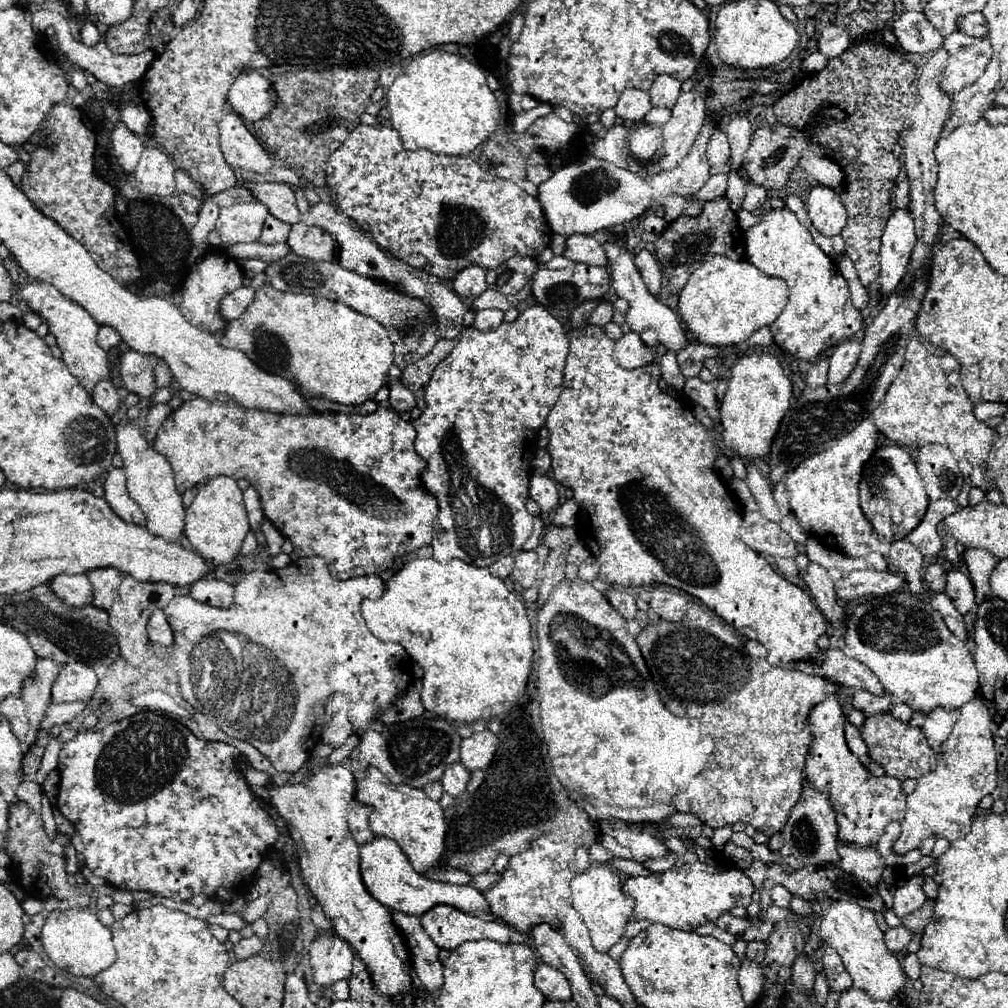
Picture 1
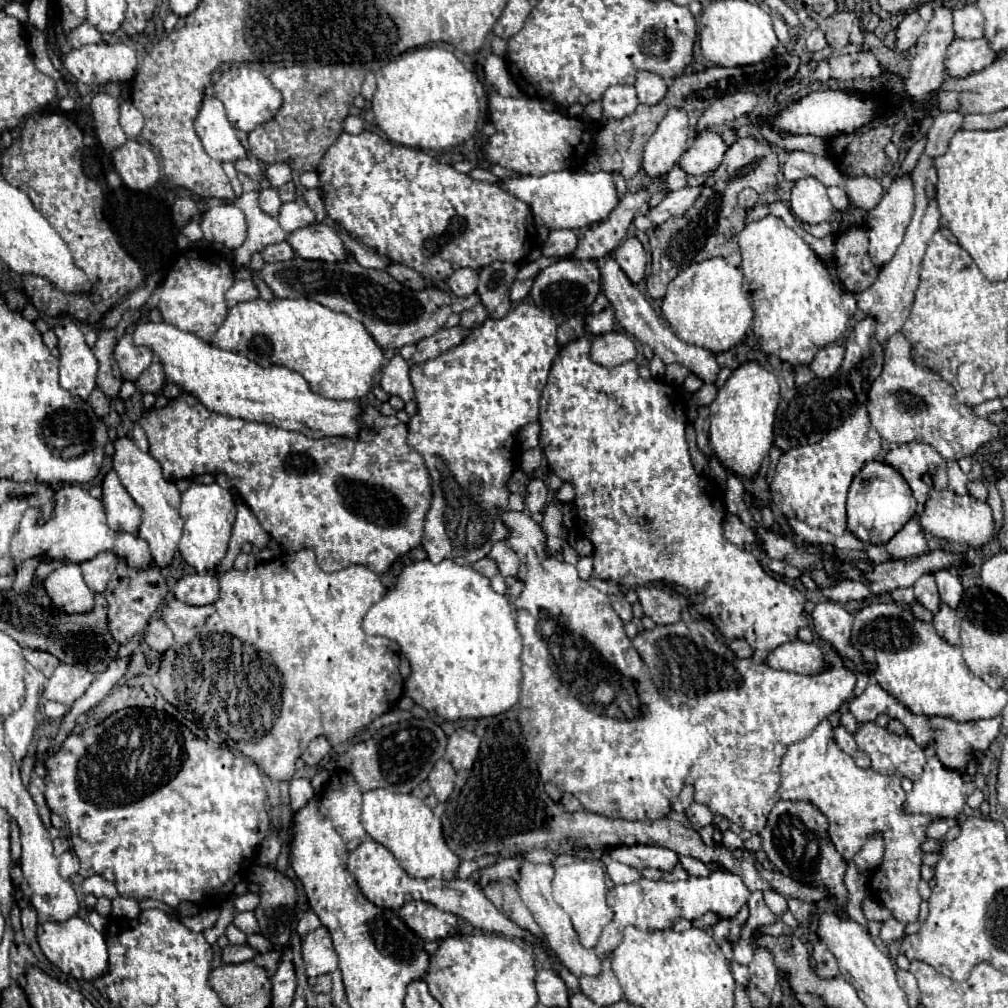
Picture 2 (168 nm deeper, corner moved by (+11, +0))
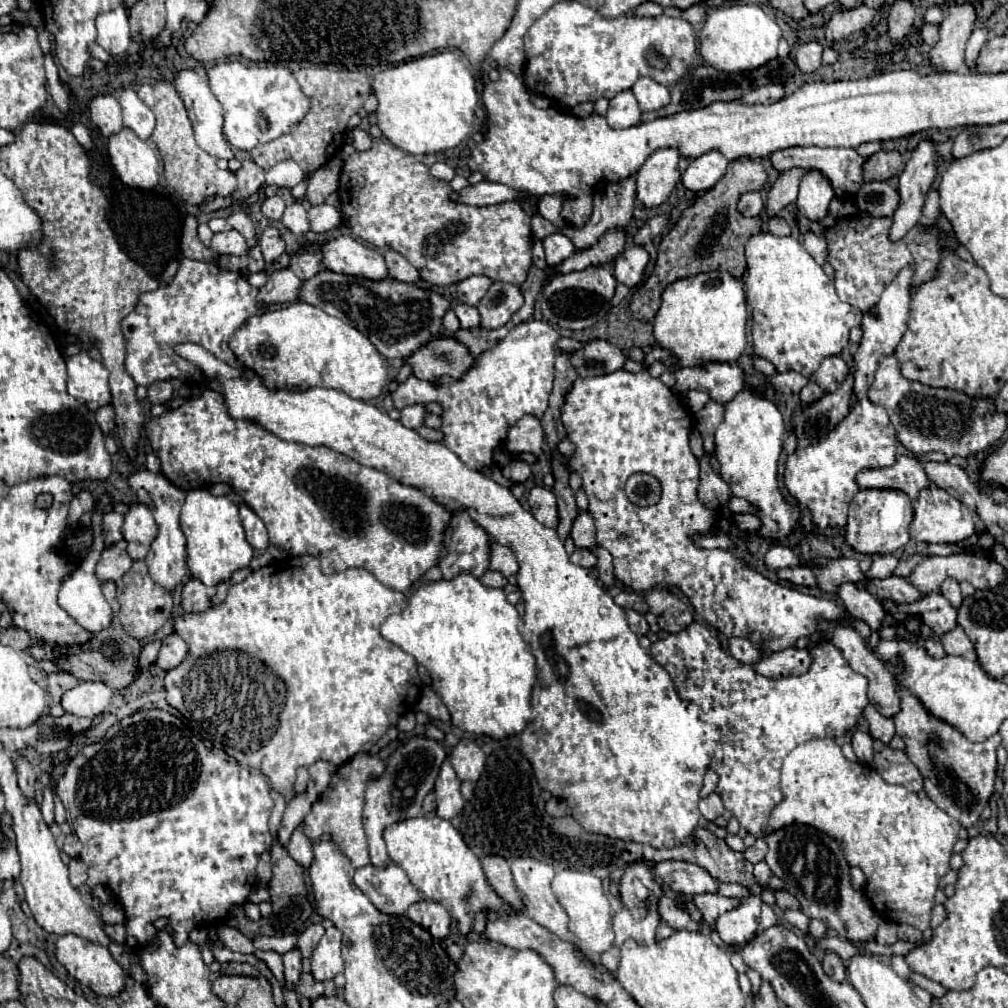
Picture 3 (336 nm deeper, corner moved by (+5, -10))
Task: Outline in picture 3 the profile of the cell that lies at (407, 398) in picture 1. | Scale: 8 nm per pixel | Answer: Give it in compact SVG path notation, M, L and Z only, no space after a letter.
M412 404L412 406L406 406L404 410L400 410L400 422L406 426L406 428L422 428L424 426L424 420L428 418L428 410L424 404Z

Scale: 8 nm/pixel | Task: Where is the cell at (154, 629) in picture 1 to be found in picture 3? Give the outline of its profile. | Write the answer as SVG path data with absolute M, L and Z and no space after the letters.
M168 634L162 638L162 650L158 654L158 660L156 664L162 668L162 670L170 670L174 666L178 666L188 654L188 644L176 634Z

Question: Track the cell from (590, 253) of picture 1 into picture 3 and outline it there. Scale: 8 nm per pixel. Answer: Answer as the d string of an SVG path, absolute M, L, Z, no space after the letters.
M550 234L542 240L544 250L546 250L546 262L548 266L556 266L562 260L566 260L568 256L574 254L574 244L570 238L562 236L562 234Z

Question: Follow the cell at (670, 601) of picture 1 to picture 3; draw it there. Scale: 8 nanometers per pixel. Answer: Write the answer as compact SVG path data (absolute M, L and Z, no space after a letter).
M656 588L646 596L650 612L656 614L658 624L666 632L680 632L694 622L692 610L676 594L666 588Z

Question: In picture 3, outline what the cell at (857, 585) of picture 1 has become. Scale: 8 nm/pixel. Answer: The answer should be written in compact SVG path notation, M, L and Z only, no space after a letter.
M932 556L924 558L908 576L908 580L926 594L936 592L942 580L948 576L958 582L966 580L978 590L990 590L1006 580L1006 570L994 560L994 556Z

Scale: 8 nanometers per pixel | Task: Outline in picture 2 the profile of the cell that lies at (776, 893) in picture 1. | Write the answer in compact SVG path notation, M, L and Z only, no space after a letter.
M764 890L764 902L766 902L766 906L768 906L776 916L780 916L782 912L788 910L786 900L784 900L776 890Z

